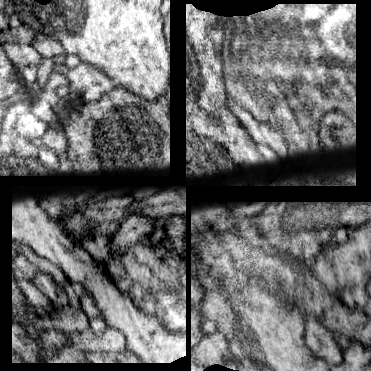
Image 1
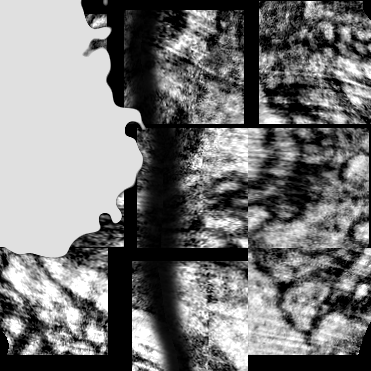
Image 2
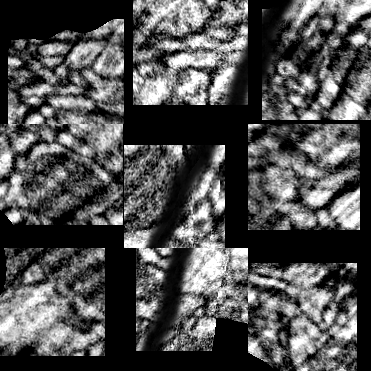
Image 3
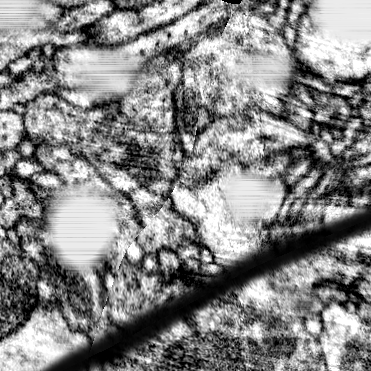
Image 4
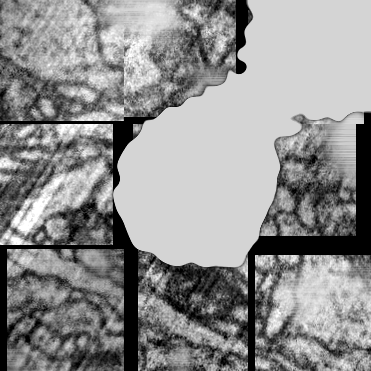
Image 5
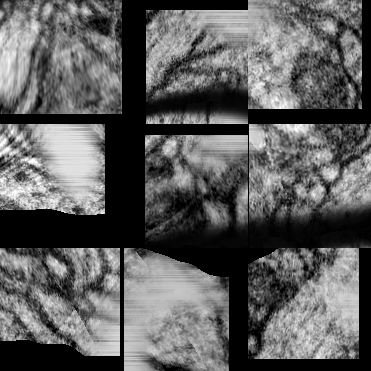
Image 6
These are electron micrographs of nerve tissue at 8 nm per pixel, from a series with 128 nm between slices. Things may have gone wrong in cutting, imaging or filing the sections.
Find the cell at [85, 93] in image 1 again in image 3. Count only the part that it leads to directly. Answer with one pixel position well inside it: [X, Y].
[198, 60]

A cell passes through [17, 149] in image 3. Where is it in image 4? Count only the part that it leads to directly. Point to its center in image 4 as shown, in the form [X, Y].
[3, 164]

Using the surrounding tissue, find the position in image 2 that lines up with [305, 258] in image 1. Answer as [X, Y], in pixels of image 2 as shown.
[302, 264]

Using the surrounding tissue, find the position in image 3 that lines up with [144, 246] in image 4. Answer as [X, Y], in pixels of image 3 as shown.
[154, 263]

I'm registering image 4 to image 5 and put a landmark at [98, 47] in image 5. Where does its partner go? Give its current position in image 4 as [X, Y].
[286, 44]

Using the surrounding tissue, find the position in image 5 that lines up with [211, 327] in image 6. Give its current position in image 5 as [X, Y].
[94, 27]

